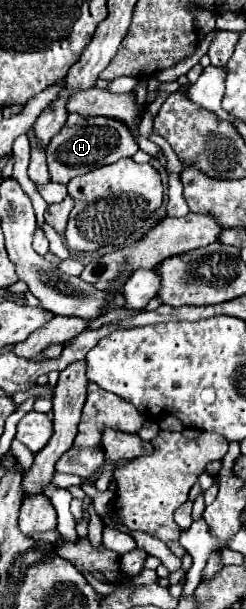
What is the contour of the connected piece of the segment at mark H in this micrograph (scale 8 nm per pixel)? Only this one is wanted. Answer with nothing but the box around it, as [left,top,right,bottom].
[46,114,138,184]

